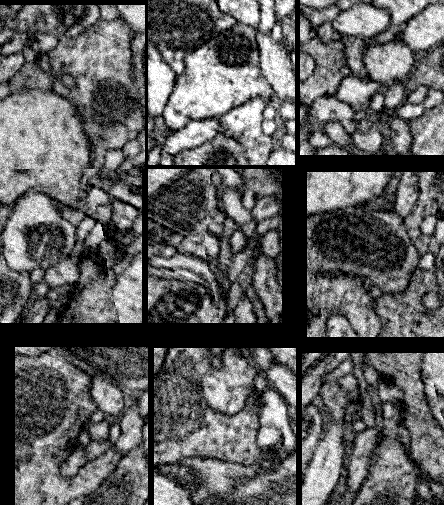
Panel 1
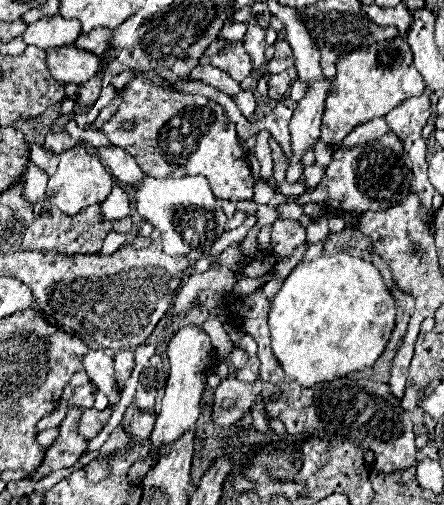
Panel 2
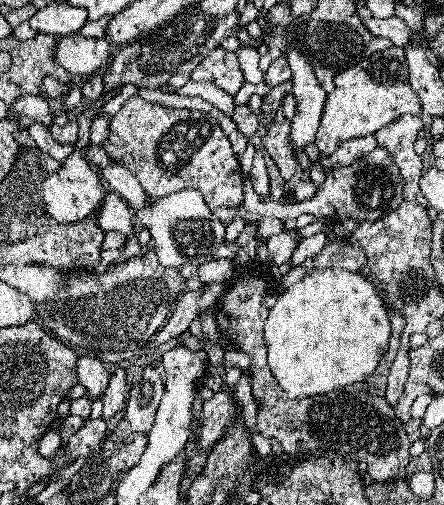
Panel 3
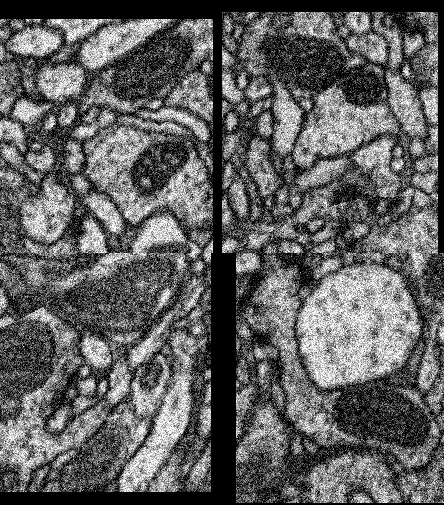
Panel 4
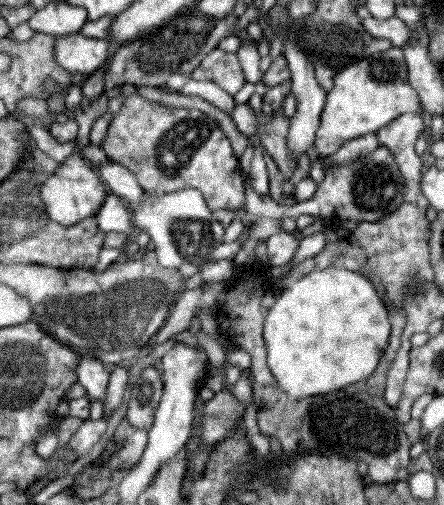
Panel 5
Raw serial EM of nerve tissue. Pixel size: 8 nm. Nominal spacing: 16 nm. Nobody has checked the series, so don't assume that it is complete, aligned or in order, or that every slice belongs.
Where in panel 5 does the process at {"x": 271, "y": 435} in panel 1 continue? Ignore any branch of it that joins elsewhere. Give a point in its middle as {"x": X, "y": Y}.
{"x": 114, "y": 240}

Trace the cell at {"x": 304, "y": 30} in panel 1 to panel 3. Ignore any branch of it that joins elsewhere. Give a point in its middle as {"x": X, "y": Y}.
{"x": 1, "y": 30}

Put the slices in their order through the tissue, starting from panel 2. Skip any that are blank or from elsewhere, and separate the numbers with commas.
2, 5, 3, 4, 1

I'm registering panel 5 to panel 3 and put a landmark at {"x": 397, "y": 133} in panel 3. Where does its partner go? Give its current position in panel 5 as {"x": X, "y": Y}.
{"x": 397, "y": 133}

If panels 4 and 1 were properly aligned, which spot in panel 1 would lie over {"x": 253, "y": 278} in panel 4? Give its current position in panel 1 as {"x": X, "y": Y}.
{"x": 71, "y": 290}

